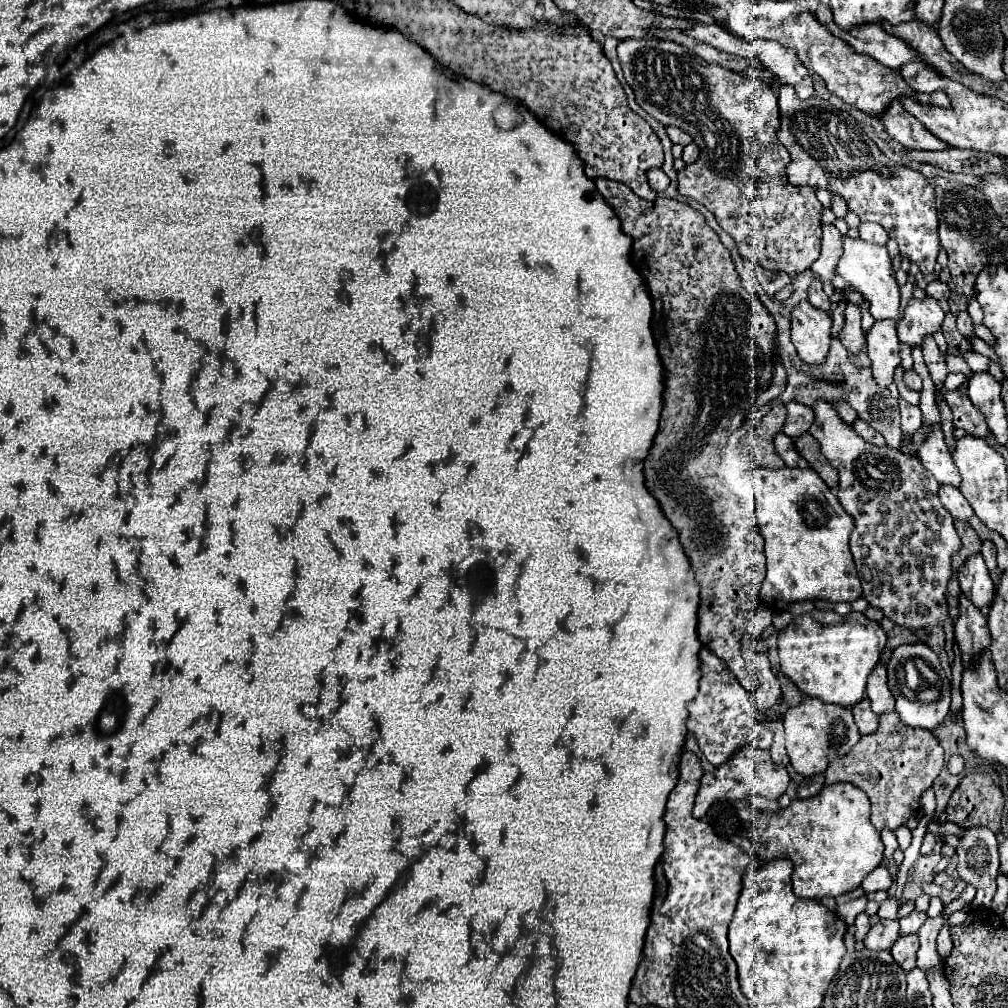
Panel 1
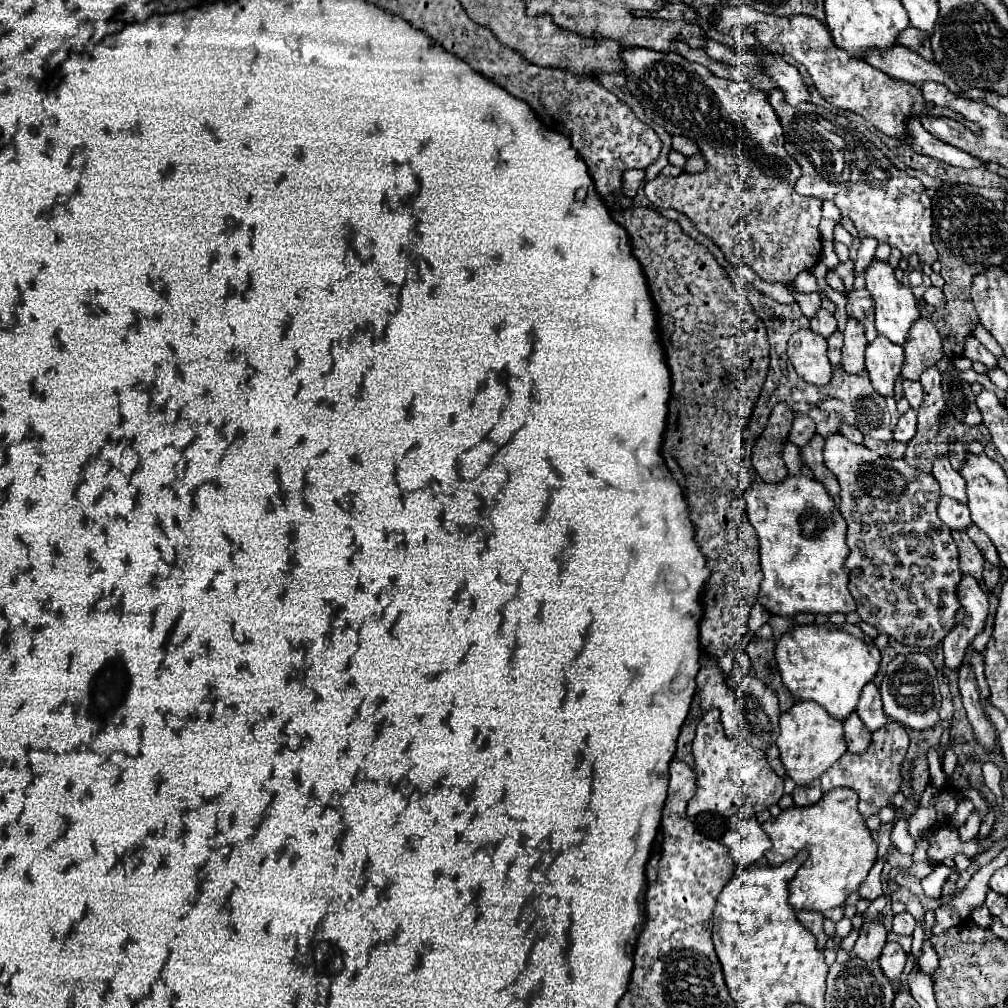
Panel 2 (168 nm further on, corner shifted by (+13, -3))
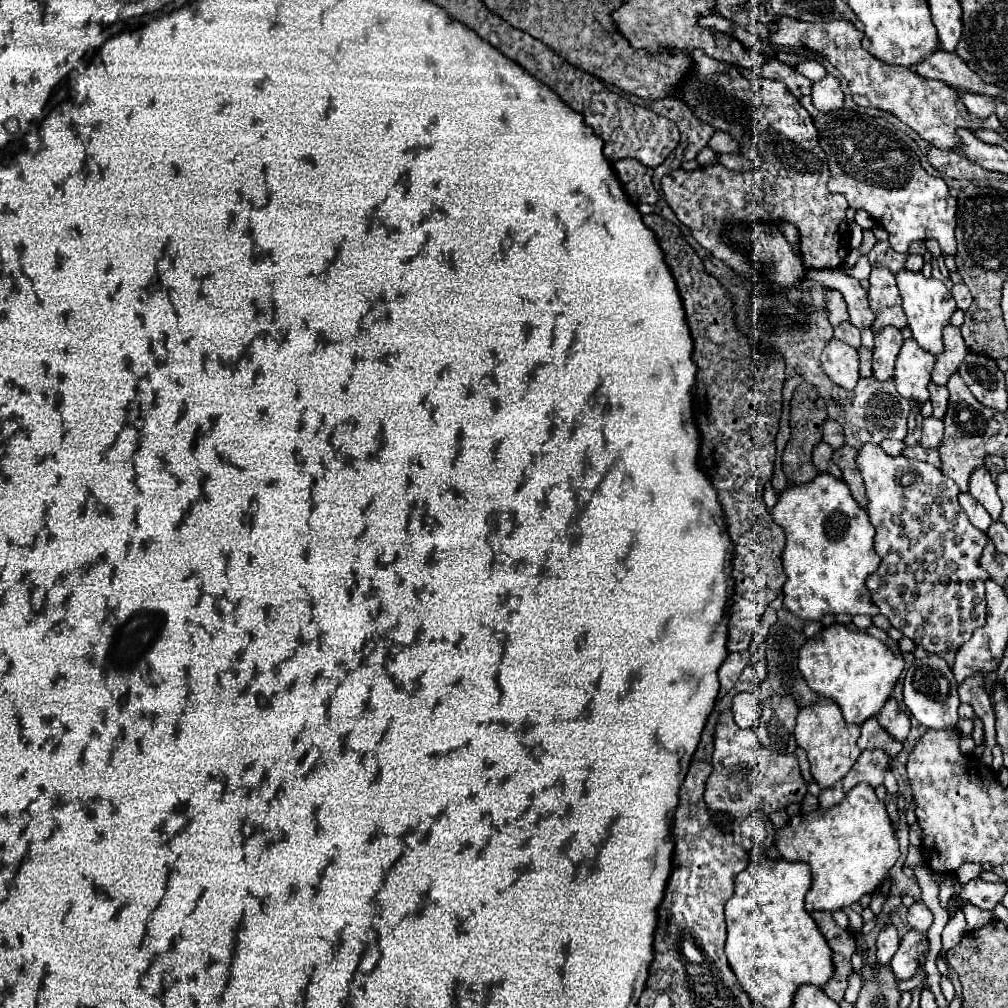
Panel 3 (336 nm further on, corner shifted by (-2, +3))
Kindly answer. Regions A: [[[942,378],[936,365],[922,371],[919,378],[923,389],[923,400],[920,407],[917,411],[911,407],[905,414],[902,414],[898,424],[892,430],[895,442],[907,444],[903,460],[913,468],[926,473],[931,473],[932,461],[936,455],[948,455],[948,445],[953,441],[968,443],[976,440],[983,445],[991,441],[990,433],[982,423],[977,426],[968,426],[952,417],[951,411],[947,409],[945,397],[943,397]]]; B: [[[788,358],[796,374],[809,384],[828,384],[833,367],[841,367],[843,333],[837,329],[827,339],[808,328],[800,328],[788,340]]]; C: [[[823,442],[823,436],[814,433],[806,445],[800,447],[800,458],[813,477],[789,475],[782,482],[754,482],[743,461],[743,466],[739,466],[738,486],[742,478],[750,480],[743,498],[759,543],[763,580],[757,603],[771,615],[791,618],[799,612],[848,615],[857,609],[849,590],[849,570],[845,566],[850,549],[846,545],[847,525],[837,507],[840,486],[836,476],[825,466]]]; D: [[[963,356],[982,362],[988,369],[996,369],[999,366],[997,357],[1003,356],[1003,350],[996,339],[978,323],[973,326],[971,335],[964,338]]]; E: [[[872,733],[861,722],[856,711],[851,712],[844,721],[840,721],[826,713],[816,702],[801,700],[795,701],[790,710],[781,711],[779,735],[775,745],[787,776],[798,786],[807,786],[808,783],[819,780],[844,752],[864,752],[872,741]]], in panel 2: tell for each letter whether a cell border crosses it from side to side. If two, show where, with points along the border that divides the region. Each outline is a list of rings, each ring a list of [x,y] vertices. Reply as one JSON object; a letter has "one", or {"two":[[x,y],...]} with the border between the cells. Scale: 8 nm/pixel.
{"A":{"two":[[916,411],[915,433],[907,443]]},"B":{"two":[[826,339],[827,358],[833,366]]},"C":{"two":[[813,478],[823,486],[836,502]]},"D":{"two":[[970,335],[973,335],[996,357]]},"E":{"two":[[843,721],[843,735],[847,750]]}}

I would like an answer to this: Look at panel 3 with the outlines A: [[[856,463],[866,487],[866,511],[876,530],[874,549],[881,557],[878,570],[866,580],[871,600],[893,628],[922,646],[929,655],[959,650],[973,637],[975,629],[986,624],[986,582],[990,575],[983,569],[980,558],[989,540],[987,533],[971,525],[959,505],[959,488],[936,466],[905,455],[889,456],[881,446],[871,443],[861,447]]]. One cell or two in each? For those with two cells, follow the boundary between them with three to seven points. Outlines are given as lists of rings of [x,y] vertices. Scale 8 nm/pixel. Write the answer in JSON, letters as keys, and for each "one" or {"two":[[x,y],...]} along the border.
{"A":"one"}

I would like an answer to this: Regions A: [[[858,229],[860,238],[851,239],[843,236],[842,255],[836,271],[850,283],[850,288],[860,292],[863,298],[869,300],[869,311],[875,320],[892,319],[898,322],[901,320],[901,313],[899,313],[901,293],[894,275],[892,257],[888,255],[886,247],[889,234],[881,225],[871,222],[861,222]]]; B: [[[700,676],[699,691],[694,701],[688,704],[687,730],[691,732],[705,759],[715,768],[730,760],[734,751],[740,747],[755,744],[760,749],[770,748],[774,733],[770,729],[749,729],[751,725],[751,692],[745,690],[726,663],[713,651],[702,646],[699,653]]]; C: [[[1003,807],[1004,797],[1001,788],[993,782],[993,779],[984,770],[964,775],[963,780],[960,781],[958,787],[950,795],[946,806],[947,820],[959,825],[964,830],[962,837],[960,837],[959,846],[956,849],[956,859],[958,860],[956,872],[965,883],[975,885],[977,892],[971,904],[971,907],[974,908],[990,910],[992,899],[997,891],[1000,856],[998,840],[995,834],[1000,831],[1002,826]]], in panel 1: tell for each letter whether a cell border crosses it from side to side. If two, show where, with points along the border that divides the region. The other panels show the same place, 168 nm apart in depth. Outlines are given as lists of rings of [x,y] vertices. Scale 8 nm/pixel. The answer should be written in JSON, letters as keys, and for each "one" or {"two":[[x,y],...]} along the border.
{"A":{"two":[[859,238],[872,242],[885,245]]},"B":"one","C":{"two":[[964,830],[979,825],[987,827],[995,833]]}}

